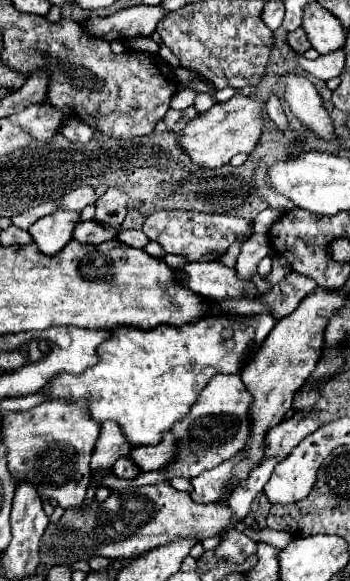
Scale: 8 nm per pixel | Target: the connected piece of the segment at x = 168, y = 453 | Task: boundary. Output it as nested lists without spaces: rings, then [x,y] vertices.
[[[165,433],[163,441],[157,445],[145,445],[145,447],[131,449],[133,461],[137,461],[141,471],[153,471],[153,469],[167,467],[175,459],[175,453],[177,453],[175,445],[177,445],[177,437],[173,433]]]

